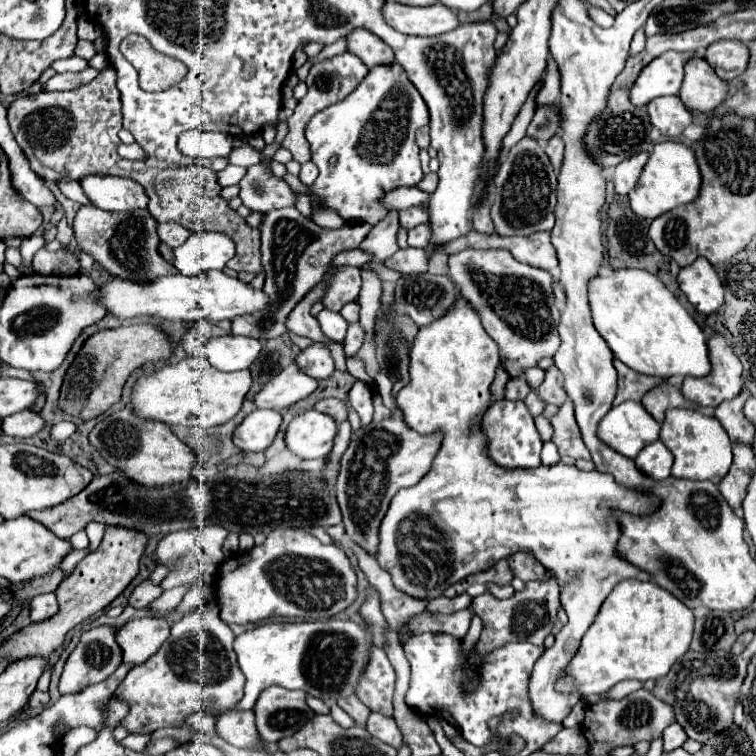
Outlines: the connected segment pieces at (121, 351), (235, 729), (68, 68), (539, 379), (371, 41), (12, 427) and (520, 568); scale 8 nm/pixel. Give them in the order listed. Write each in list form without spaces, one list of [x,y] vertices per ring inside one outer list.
[[[135,324],[113,330],[99,330],[85,342],[75,362],[67,370],[61,386],[59,406],[63,412],[81,420],[97,418],[121,400],[123,386],[135,370],[139,370],[149,362],[167,360],[169,356],[171,356],[171,342],[153,324]]]
[[[229,710],[217,716],[215,730],[225,742],[237,748],[253,748],[253,740],[259,740],[253,710]]]
[[[71,56],[71,58],[61,58],[61,60],[55,60],[51,64],[51,68],[55,72],[81,72],[87,68],[87,60],[79,58],[79,56]]]
[[[541,368],[523,370],[523,376],[525,376],[525,380],[527,380],[527,384],[529,384],[531,388],[539,388],[539,386],[543,384],[543,380],[545,380],[545,372],[543,372]]]
[[[353,30],[347,36],[347,50],[359,56],[367,64],[367,68],[395,60],[393,50],[381,38],[375,38],[375,34],[371,34],[369,30]]]
[[[31,410],[3,418],[3,432],[15,438],[33,438],[45,428],[45,420]]]
[[[517,552],[517,554],[509,556],[507,560],[509,560],[513,574],[517,578],[521,578],[523,582],[545,580],[545,576],[547,576],[547,570],[539,562],[535,562],[535,558],[531,558],[531,554],[527,554],[527,552]]]

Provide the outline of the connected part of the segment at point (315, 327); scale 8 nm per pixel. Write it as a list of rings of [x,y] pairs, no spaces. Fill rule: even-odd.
[[[325,280],[319,282],[309,294],[305,294],[305,298],[293,308],[293,312],[287,316],[287,332],[291,334],[297,334],[297,336],[307,336],[311,338],[313,342],[329,342],[329,338],[321,332],[321,326],[319,326],[319,320],[313,318],[309,314],[311,310],[311,304],[321,300],[325,294]]]

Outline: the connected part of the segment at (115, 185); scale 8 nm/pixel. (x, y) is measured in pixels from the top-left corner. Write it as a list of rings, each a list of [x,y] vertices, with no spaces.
[[[89,174],[89,176],[83,176],[79,184],[85,196],[89,198],[89,202],[101,210],[121,212],[121,210],[147,208],[149,204],[145,188],[129,178]]]

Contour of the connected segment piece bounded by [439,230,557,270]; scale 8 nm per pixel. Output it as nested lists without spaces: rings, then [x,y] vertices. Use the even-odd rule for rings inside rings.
[[[471,230],[467,236],[461,236],[453,242],[447,242],[439,248],[443,254],[455,254],[465,248],[507,248],[515,260],[531,264],[541,270],[557,268],[557,252],[549,240],[549,232],[535,232],[531,236],[487,236]]]

